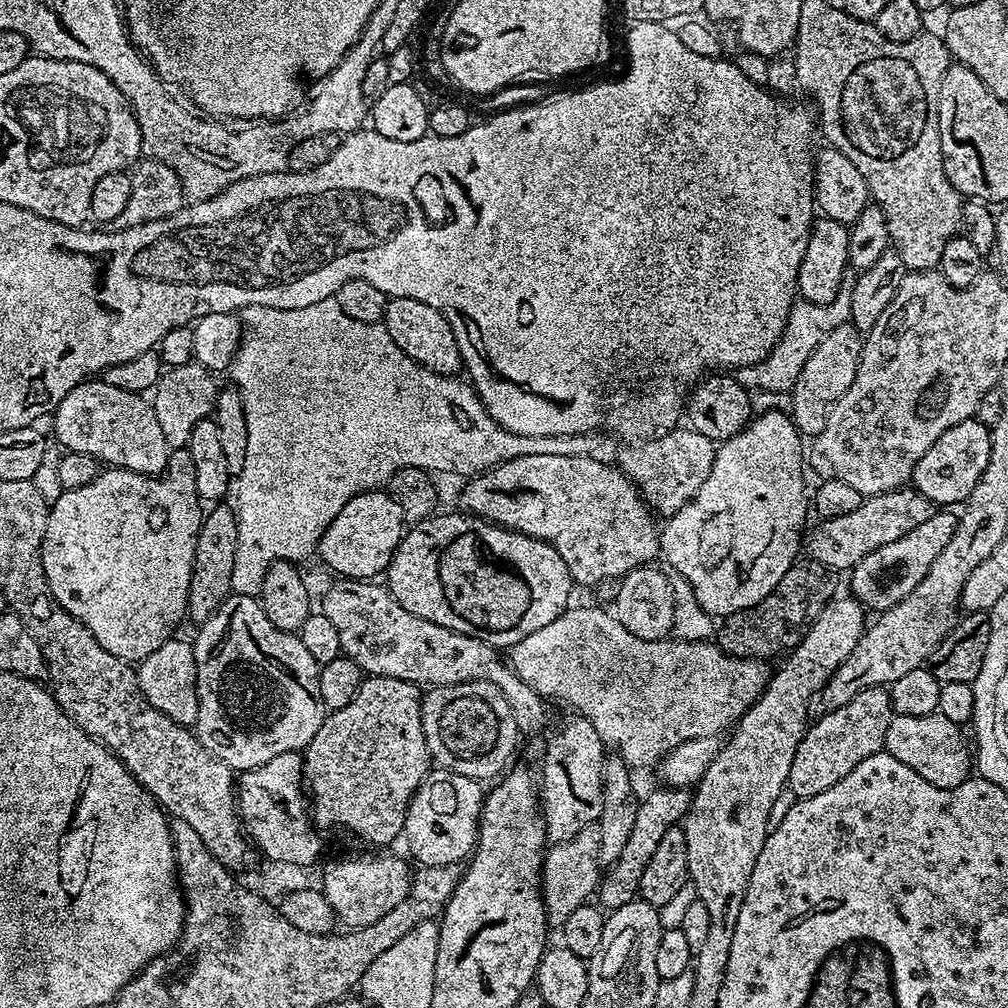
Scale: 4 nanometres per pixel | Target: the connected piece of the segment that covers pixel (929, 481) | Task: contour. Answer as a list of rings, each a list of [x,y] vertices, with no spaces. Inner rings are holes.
[[[975,418],[958,422],[958,426],[950,426],[950,430],[946,430],[946,434],[942,434],[942,438],[938,438],[926,454],[922,454],[918,466],[914,466],[911,487],[934,506],[963,505],[986,470],[986,462],[990,462],[991,437],[989,425]]]

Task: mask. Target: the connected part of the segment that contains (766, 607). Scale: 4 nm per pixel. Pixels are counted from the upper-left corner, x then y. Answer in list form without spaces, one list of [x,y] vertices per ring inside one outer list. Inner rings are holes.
[[[809,559],[807,561],[808,564],[800,563],[793,563],[792,568],[786,570],[786,574],[782,574],[778,586],[774,586],[772,593],[762,602],[723,617],[721,624],[724,625],[721,628],[719,625],[718,631],[714,636],[715,643],[723,652],[728,653],[729,656],[738,656],[742,660],[768,662],[771,656],[776,656],[779,652],[784,651],[784,653],[787,653],[803,640],[809,626],[816,621],[820,611],[828,605],[829,600],[837,595],[837,592],[836,580],[832,577],[835,576],[833,569],[822,566],[814,559]]]

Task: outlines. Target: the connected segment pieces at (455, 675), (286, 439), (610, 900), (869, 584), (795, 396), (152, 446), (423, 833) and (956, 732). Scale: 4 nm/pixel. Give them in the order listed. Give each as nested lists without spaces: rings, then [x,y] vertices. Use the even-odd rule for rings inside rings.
[[[347,578],[336,583],[340,584],[325,590],[324,597],[318,600],[318,608],[338,629],[341,653],[353,660],[361,673],[402,678],[421,686],[451,686],[471,680],[485,680],[498,686],[506,702],[510,702],[517,729],[533,728],[540,732],[547,726],[545,697],[524,682],[507,659],[500,660],[501,653],[491,644],[446,626],[426,622],[426,618],[418,618],[418,614],[410,614],[410,610],[402,610],[400,603],[383,583]]]
[[[335,298],[331,300],[323,300],[318,302],[314,306],[302,306],[301,308],[295,308],[294,310],[282,310],[281,308],[258,308],[251,307],[245,308],[242,312],[242,320],[246,325],[247,339],[243,341],[242,348],[236,353],[231,365],[230,373],[236,381],[234,381],[235,387],[238,389],[242,400],[244,401],[244,414],[246,418],[246,429],[249,430],[247,435],[247,447],[245,465],[243,466],[239,475],[234,480],[234,496],[236,492],[236,500],[234,499],[234,507],[236,509],[236,521],[238,522],[238,542],[236,543],[236,553],[234,554],[234,568],[232,570],[232,592],[238,596],[255,596],[259,597],[260,587],[262,586],[262,578],[266,574],[269,564],[273,560],[290,560],[293,562],[301,562],[308,555],[317,551],[322,534],[326,532],[330,526],[330,522],[334,522],[334,518],[338,516],[339,511],[342,510],[342,506],[346,506],[346,502],[350,502],[350,498],[354,498],[358,494],[363,492],[371,492],[379,489],[381,486],[387,485],[388,479],[403,468],[424,468],[427,472],[433,474],[439,474],[439,472],[453,472],[456,476],[464,476],[463,478],[471,478],[481,472],[486,472],[488,469],[495,467],[497,464],[501,464],[506,460],[506,444],[508,444],[508,432],[504,431],[502,425],[497,424],[496,420],[491,414],[484,408],[484,403],[481,402],[480,397],[476,395],[471,383],[465,382],[460,378],[453,378],[451,376],[439,376],[434,374],[430,370],[426,370],[418,362],[414,362],[414,358],[410,358],[406,354],[402,354],[402,350],[398,350],[398,346],[394,342],[394,338],[390,338],[390,334],[385,330],[383,323],[379,324],[367,324],[366,322],[354,322],[354,318],[348,317],[346,314],[342,314],[342,310],[338,310],[338,302]]]
[[[660,791],[664,792],[652,792],[645,800],[643,797],[636,805],[634,830],[630,830],[630,838],[626,841],[626,847],[622,849],[620,860],[603,873],[598,885],[598,904],[601,909],[621,908],[623,904],[629,904],[631,900],[637,899],[642,882],[642,870],[646,870],[646,862],[650,862],[654,850],[658,850],[658,842],[662,842],[664,835],[670,829],[677,827],[687,814],[690,803],[687,791]]]
[[[933,511],[932,516],[922,522],[922,526],[914,526],[914,530],[898,538],[898,542],[890,542],[874,550],[874,554],[866,554],[866,558],[862,558],[862,562],[858,562],[855,568],[851,569],[851,595],[861,604],[869,609],[876,608],[875,610],[893,608],[898,602],[902,602],[910,594],[910,590],[914,590],[914,586],[918,586],[918,582],[926,578],[926,570],[934,566],[934,558],[938,558],[938,554],[946,550],[946,542],[950,542],[954,534],[957,519],[955,511]],[[884,580],[892,592],[884,592]]]
[[[851,322],[837,323],[818,342],[814,354],[806,358],[806,366],[798,374],[794,386],[790,390],[792,409],[790,415],[793,424],[805,437],[816,436],[826,427],[826,422],[834,410],[834,406],[850,390],[850,382],[854,382],[854,374],[860,365],[860,349],[862,332]]]
[[[104,378],[84,380],[51,413],[55,443],[64,452],[90,454],[90,458],[114,468],[141,472],[143,476],[161,475],[169,467],[170,449],[151,403],[144,399],[141,393],[119,389]]]
[[[440,774],[436,781],[421,784],[408,805],[408,817],[404,819],[403,835],[408,836],[411,859],[420,866],[460,864],[471,857],[475,846],[480,817],[484,811],[486,795],[481,781],[465,776]]]
[[[939,714],[930,716],[893,715],[886,730],[883,751],[889,752],[898,762],[910,766],[914,774],[926,778],[930,786],[957,788],[970,776],[970,749],[962,742],[960,725]]]

